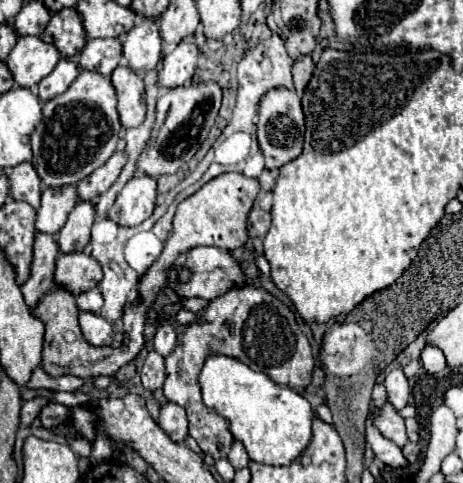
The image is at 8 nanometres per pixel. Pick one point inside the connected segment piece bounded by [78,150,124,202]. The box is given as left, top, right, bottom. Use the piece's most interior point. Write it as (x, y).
(98, 182)

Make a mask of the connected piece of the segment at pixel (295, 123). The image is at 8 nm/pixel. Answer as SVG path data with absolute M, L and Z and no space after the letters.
M274 88L266 92L260 100L258 110L258 142L266 158L266 168L274 170L298 158L302 152L302 140L304 140L304 112L300 96L288 88Z

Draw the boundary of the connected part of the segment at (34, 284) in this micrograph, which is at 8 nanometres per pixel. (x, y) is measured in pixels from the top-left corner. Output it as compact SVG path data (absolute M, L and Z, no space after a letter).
M36 234L34 240L34 260L30 268L30 278L20 286L24 300L34 308L54 286L54 262L58 258L58 244L50 234Z

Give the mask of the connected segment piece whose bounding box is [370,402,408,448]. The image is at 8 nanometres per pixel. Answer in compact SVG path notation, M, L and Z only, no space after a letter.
M386 402L384 408L370 408L370 412L374 414L374 424L378 426L378 430L388 438L392 440L396 446L404 448L406 442L408 442L408 436L406 436L406 430L404 430L404 418L396 414L396 410L392 408L390 402Z

